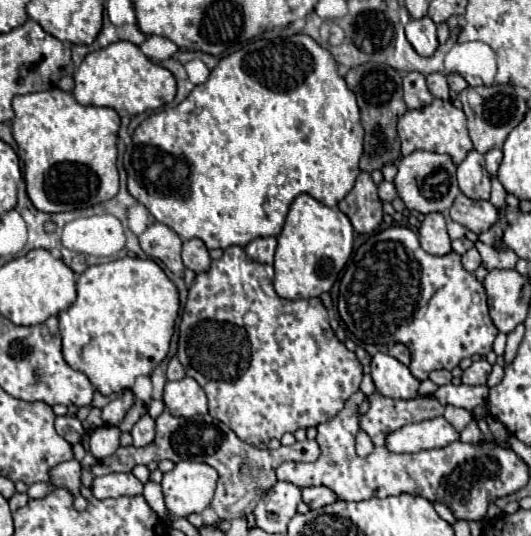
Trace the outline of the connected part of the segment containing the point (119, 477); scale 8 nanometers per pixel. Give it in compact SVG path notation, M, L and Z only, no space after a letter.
M107 474L93 478L91 486L95 498L119 498L119 496L135 496L143 492L143 484L129 474Z

